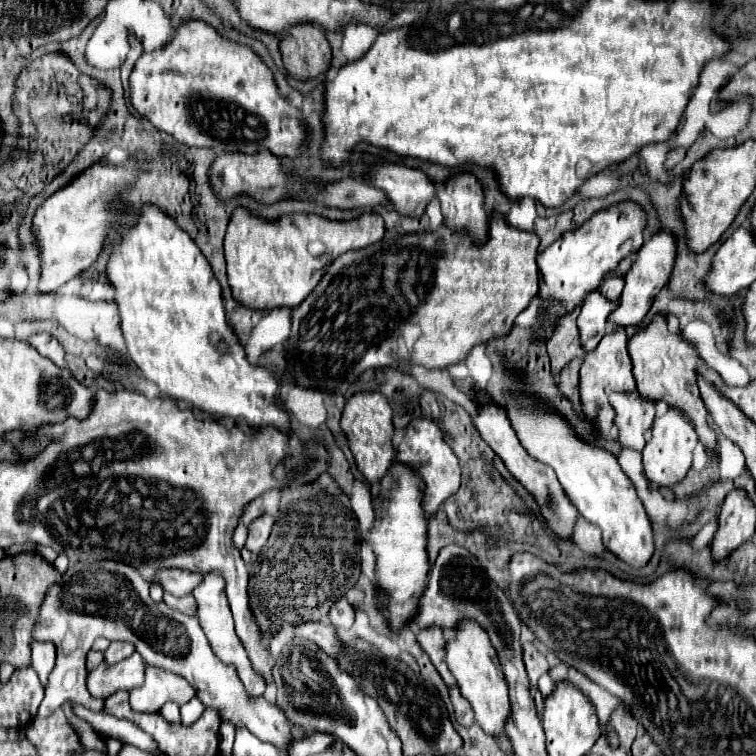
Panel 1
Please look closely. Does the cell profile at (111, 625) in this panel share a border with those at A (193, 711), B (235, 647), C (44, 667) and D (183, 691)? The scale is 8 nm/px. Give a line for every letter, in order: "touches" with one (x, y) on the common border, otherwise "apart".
A: touches (200, 700)
B: touches (223, 661)
C: touches (54, 658)
D: touches (176, 674)

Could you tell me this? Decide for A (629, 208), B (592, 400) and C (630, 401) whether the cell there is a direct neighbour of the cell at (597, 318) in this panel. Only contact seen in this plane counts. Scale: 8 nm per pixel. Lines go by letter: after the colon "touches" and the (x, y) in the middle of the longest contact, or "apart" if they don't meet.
A: touches (587, 293)
B: touches (599, 341)
C: apart

